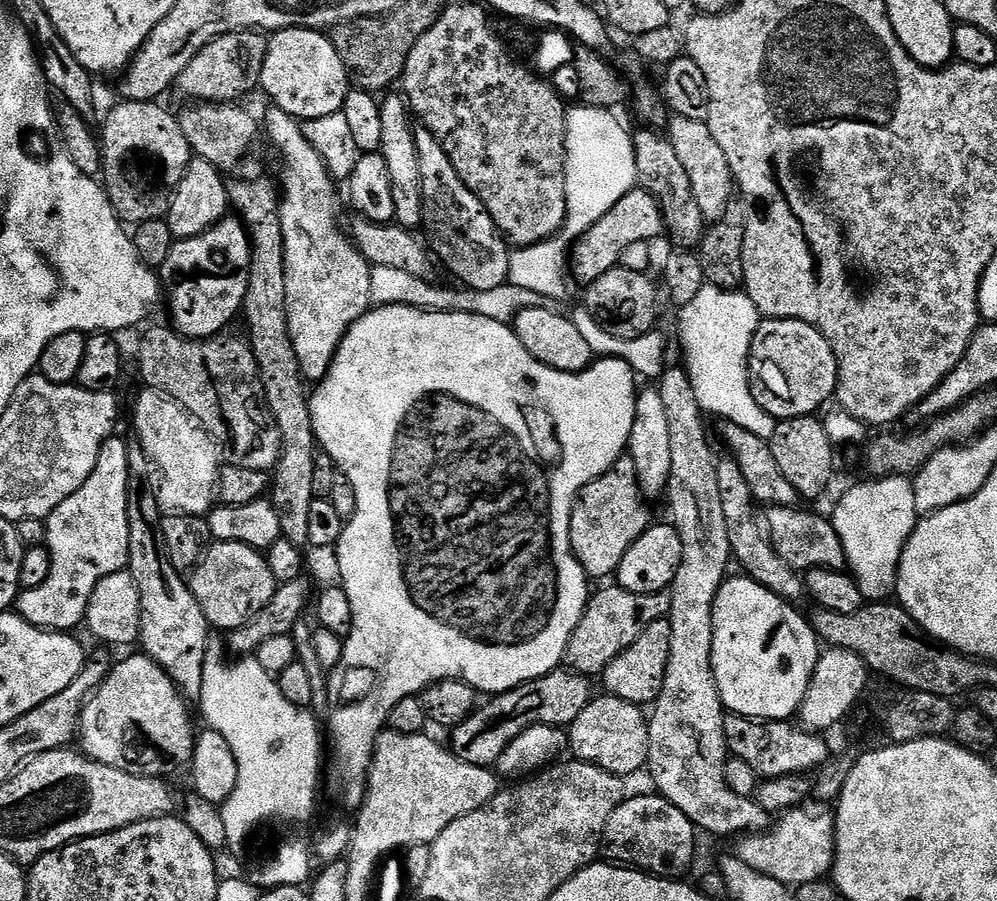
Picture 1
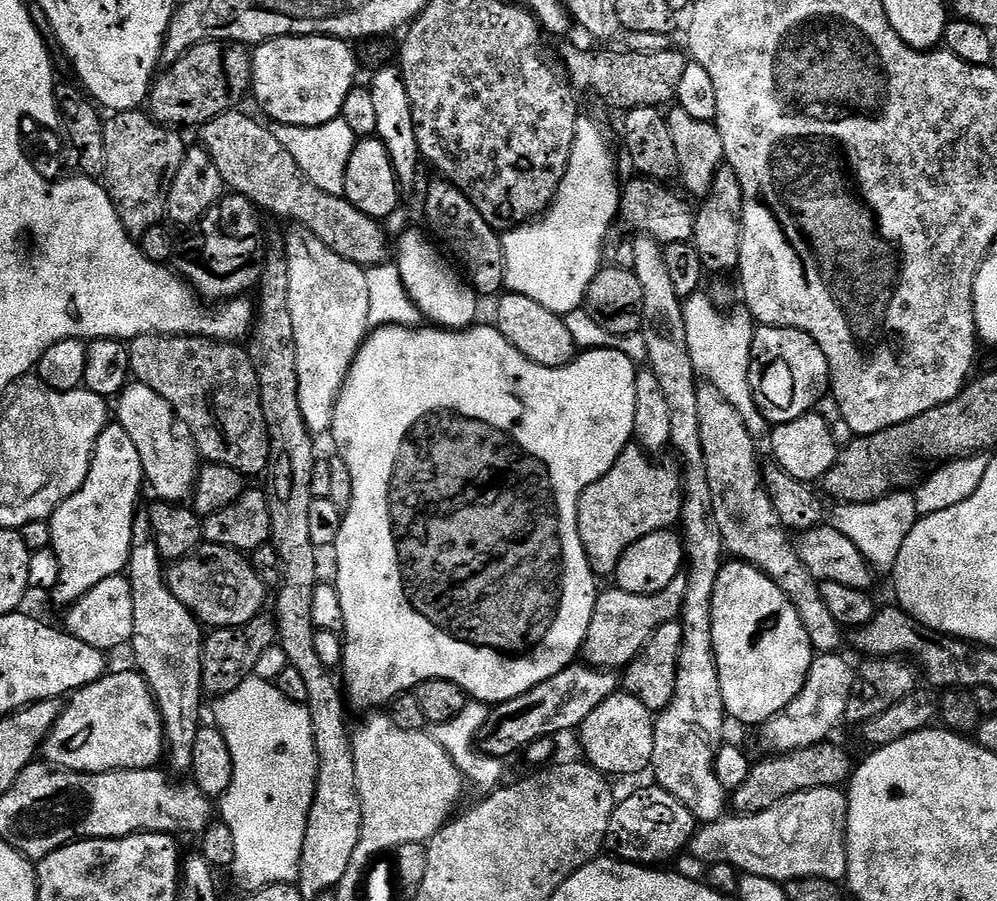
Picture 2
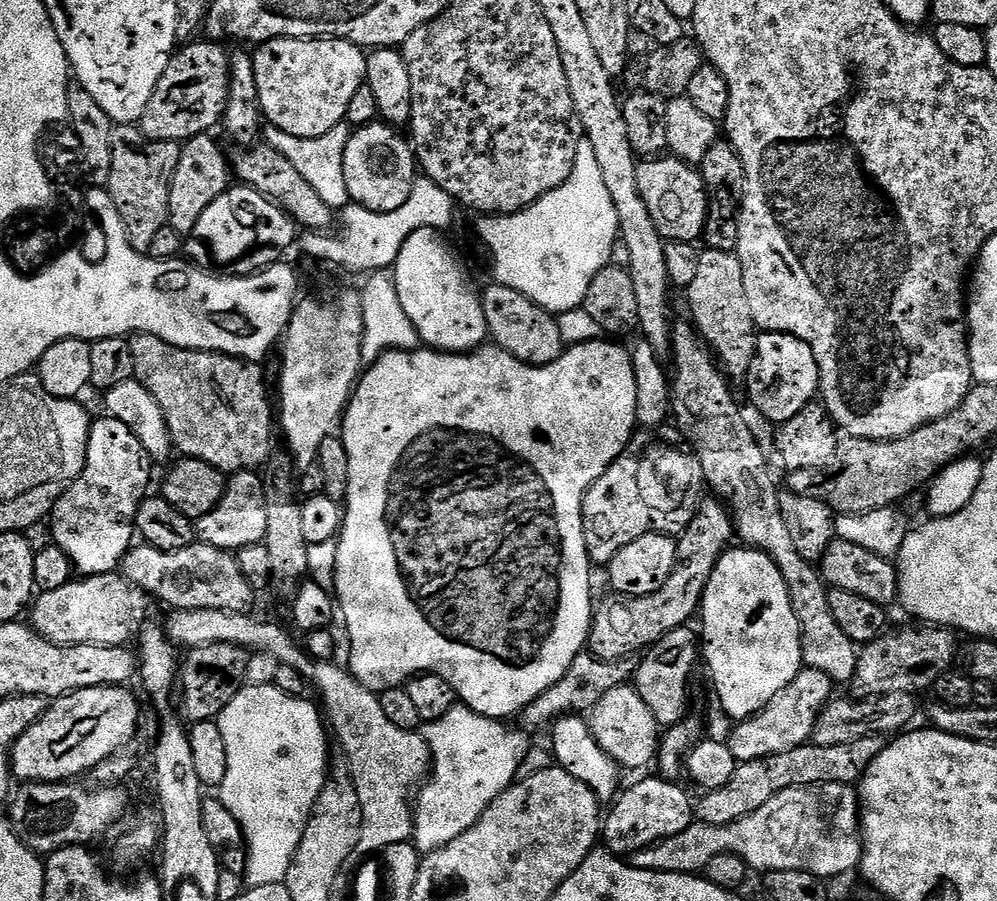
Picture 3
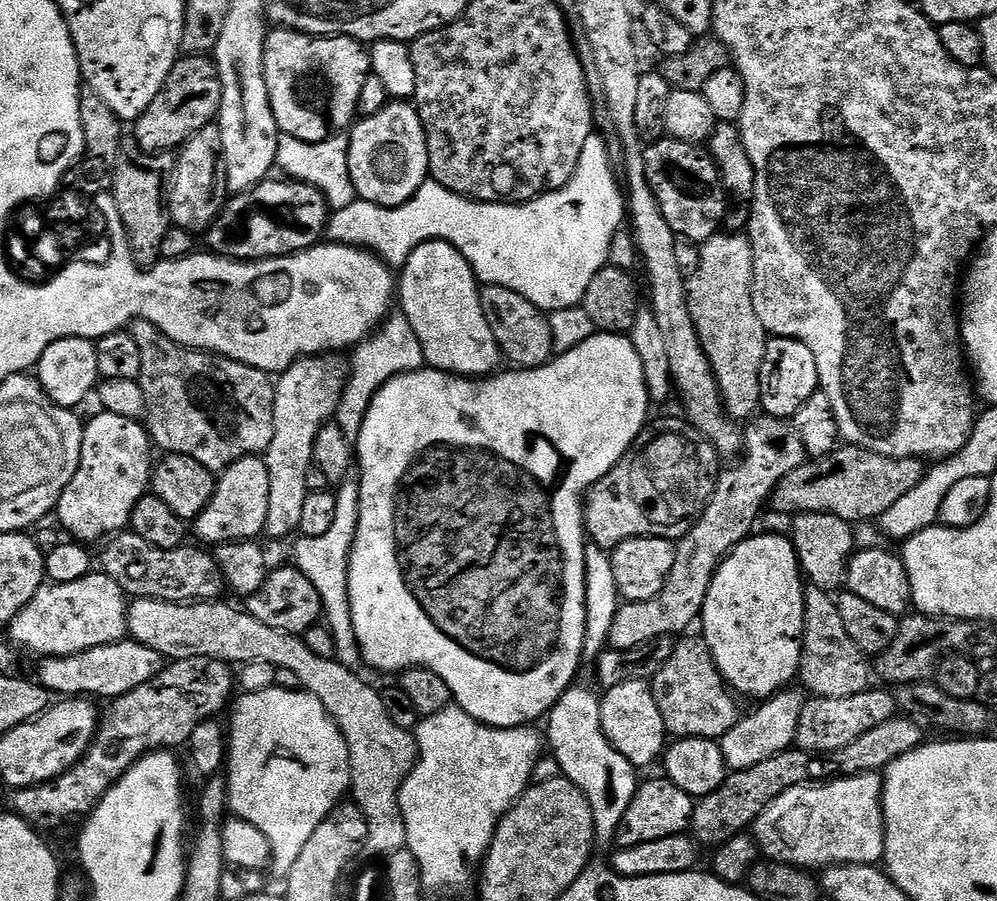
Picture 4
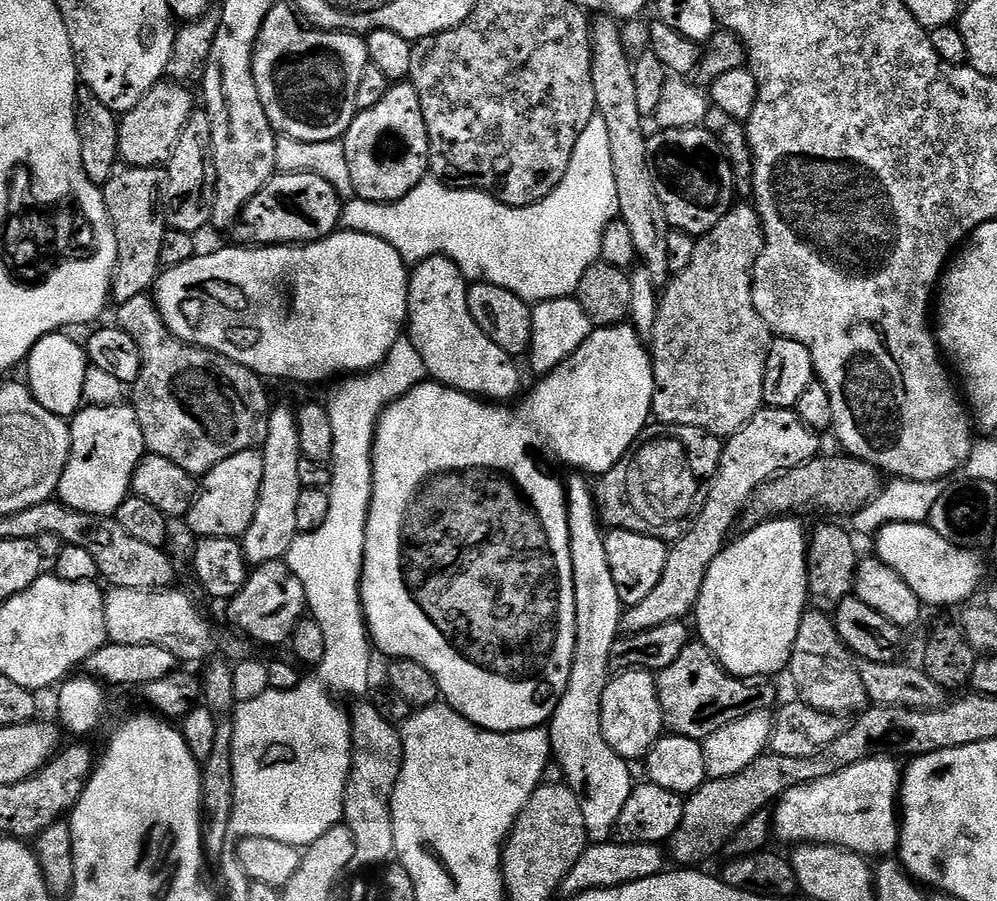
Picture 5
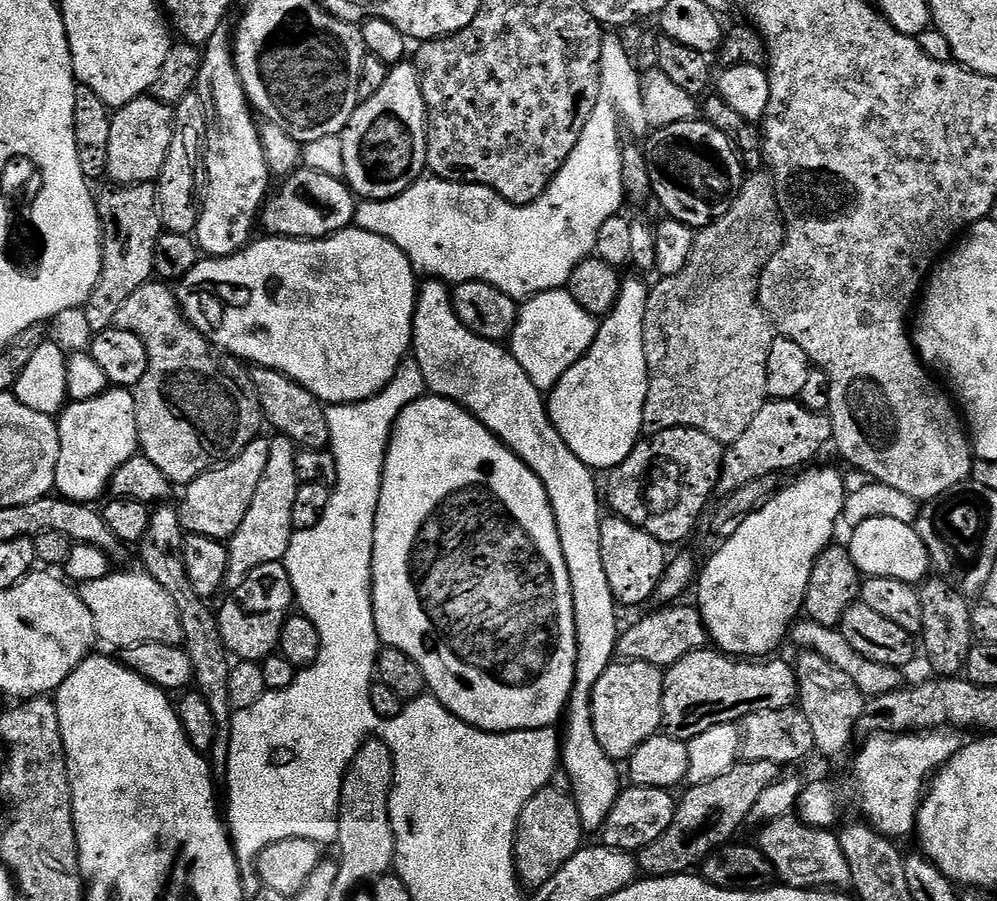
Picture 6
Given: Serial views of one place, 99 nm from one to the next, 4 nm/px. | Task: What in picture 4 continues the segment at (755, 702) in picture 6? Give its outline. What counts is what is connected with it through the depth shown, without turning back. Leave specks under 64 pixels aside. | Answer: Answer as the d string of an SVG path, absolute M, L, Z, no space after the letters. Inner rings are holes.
M688 638L675 641L666 666L662 666L662 670L658 670L658 674L650 681L654 702L658 702L662 722L673 737L689 736L719 741L720 737L725 736L736 725L742 715L742 709L736 705L737 697L721 678L703 639L684 639Z

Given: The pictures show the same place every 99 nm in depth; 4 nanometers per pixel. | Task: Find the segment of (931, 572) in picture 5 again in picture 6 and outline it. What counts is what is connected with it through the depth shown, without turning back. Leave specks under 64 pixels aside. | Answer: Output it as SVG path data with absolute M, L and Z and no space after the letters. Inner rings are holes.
M866 518L862 526L851 529L850 536L852 541L847 541L847 550L865 577L898 578L916 586L929 575L930 548L913 525L897 522L895 518Z

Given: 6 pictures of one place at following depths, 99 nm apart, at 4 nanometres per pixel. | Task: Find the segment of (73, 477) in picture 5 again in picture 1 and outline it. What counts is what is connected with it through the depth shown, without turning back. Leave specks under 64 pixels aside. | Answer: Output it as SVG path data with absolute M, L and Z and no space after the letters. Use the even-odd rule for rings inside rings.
M113 434L102 446L94 474L62 506L58 506L46 517L48 538L46 547L50 554L50 578L37 588L26 588L17 596L15 611L26 622L48 632L71 633L85 623L90 598L102 582L115 572L128 567L130 546L130 522L128 521L128 483L130 462L129 441L119 440Z

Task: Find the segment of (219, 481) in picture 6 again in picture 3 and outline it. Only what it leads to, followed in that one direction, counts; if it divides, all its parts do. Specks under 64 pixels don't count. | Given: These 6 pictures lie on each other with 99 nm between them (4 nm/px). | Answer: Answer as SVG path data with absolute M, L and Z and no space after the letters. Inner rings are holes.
M256 470L231 473L227 477L218 506L214 506L210 514L195 521L195 525L199 543L220 548L223 552L234 554L242 546L263 544L266 534L266 498L261 473Z

